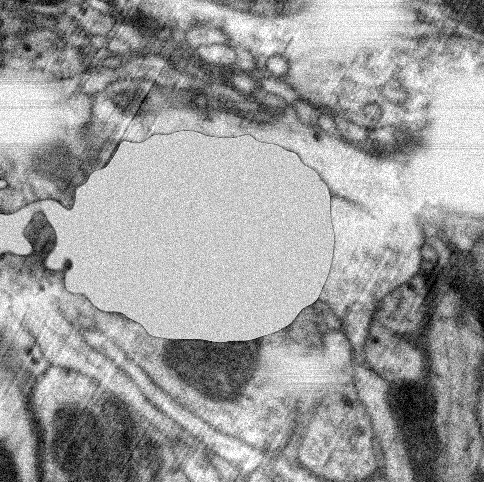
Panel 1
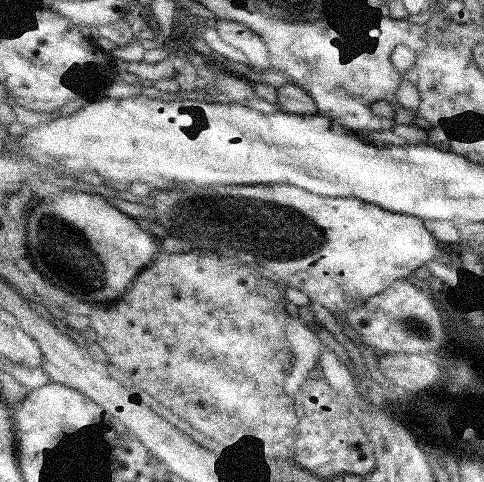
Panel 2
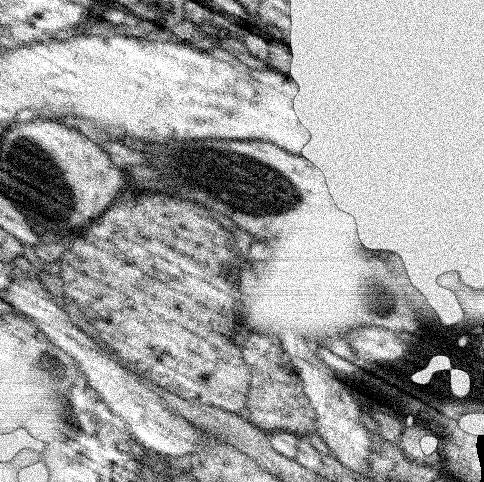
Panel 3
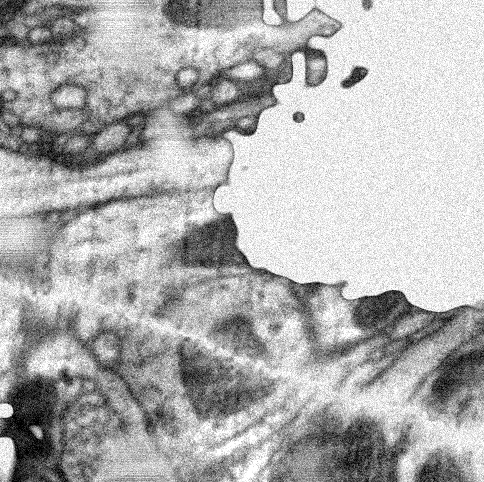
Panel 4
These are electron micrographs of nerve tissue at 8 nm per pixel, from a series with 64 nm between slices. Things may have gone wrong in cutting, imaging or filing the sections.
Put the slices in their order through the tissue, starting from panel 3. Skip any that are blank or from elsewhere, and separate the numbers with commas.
3, 2, 1, 4

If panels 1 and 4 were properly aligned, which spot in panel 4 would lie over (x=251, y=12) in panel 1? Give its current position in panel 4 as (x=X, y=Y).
(x=218, y=27)

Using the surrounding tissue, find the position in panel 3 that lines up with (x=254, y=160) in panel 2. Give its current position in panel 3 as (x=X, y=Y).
(x=234, y=112)

